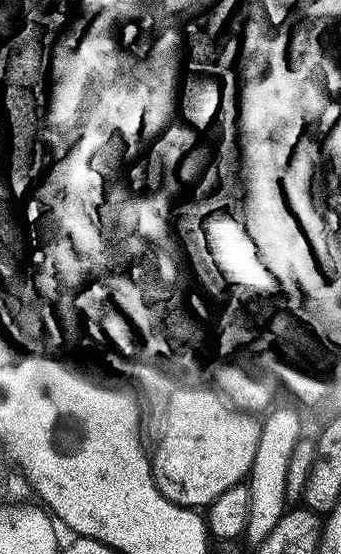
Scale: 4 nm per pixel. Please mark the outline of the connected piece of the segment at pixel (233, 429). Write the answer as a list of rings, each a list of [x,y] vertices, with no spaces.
[[[181,385],[169,398],[167,410],[169,420],[165,423],[165,436],[161,439],[161,448],[152,452],[153,480],[173,503],[181,507],[194,509],[208,508],[209,504],[219,497],[219,493],[227,493],[227,489],[238,486],[248,476],[251,461],[255,461],[255,449],[259,449],[259,433],[261,424],[252,414],[236,409],[221,392],[205,385]]]

